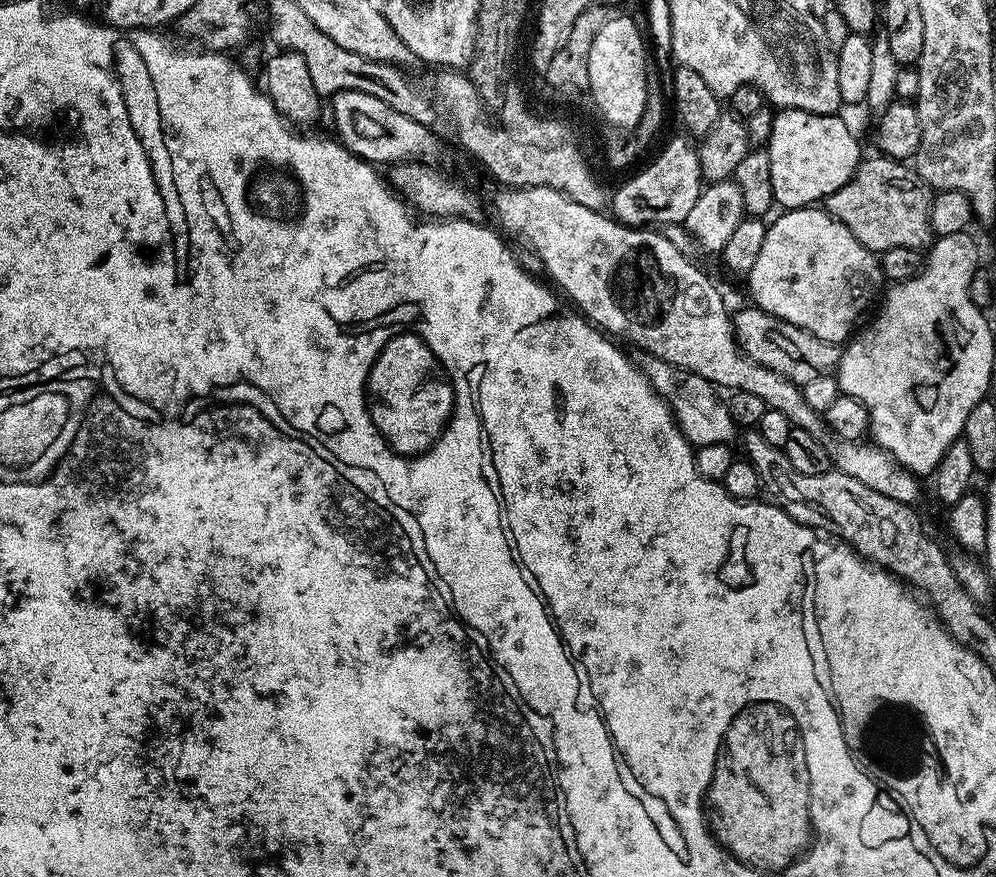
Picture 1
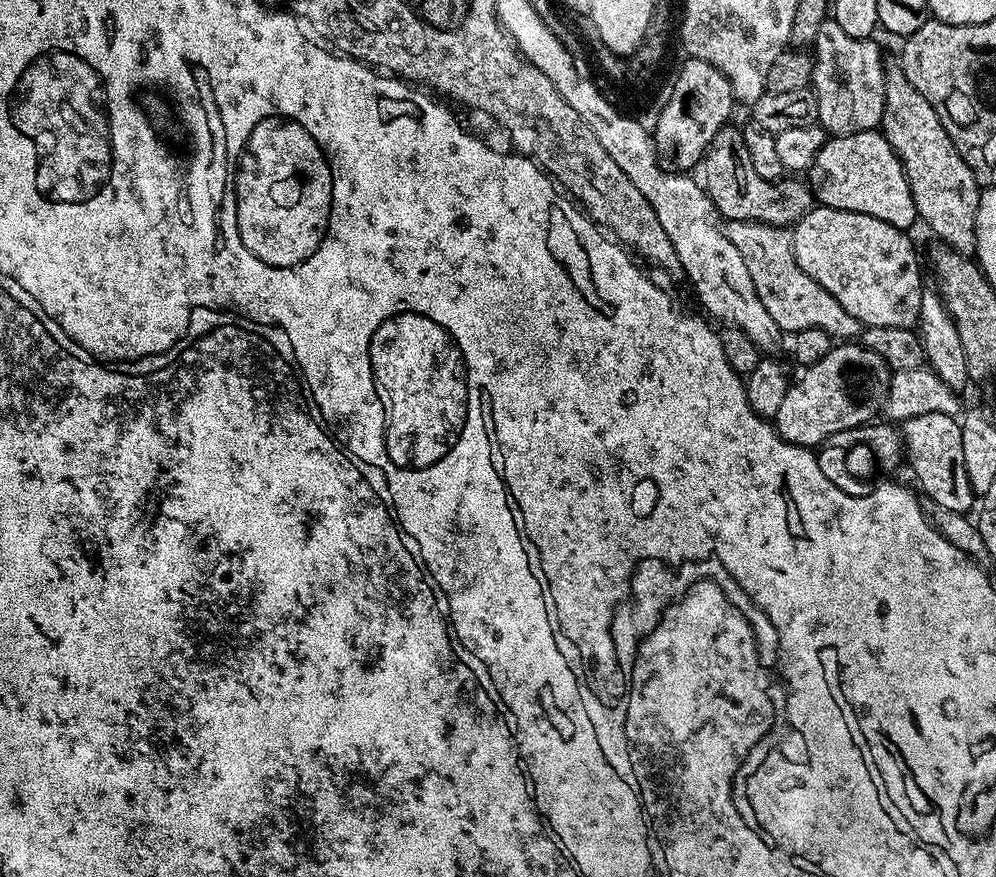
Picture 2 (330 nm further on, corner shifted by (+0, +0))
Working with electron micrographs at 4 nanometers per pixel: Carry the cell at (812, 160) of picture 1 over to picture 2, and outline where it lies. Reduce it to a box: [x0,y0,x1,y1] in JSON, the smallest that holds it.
[806,131,917,230]

